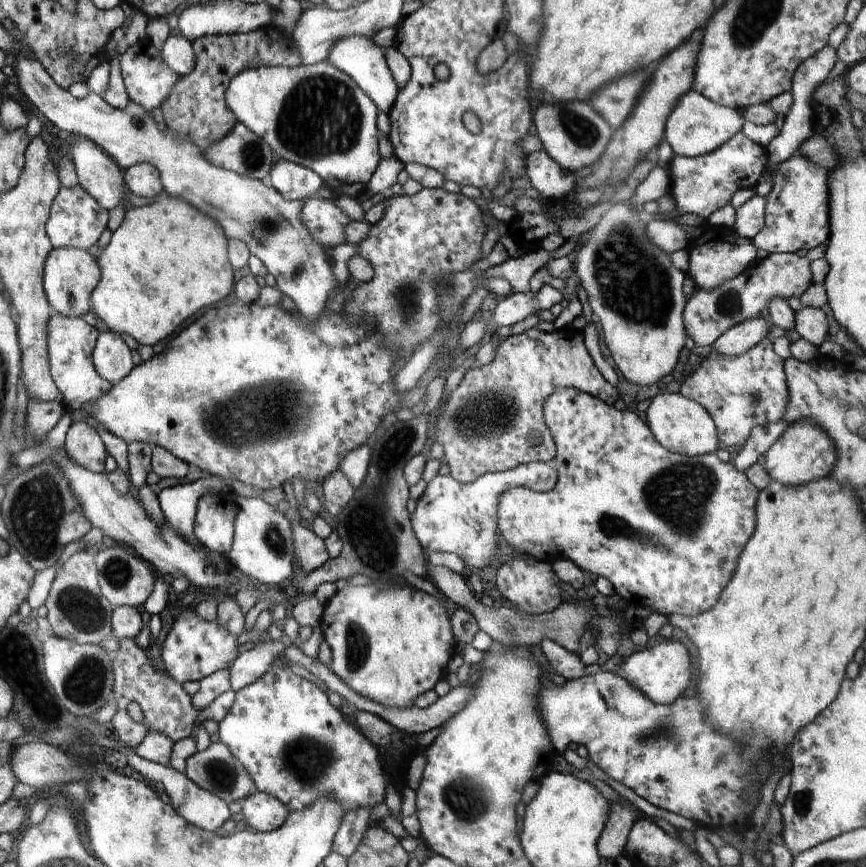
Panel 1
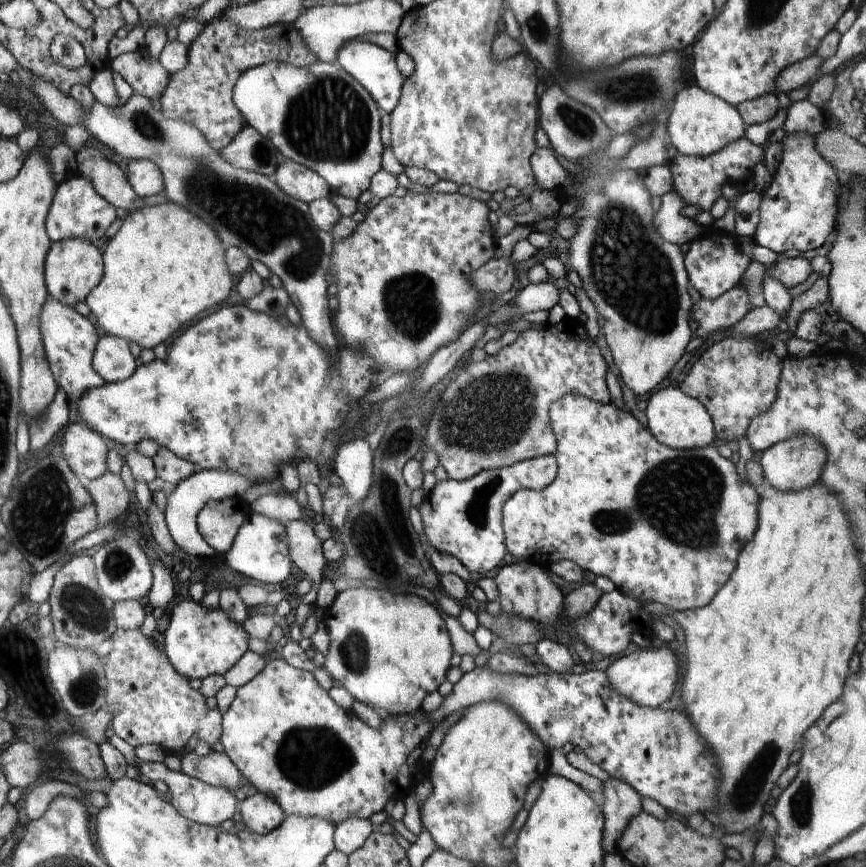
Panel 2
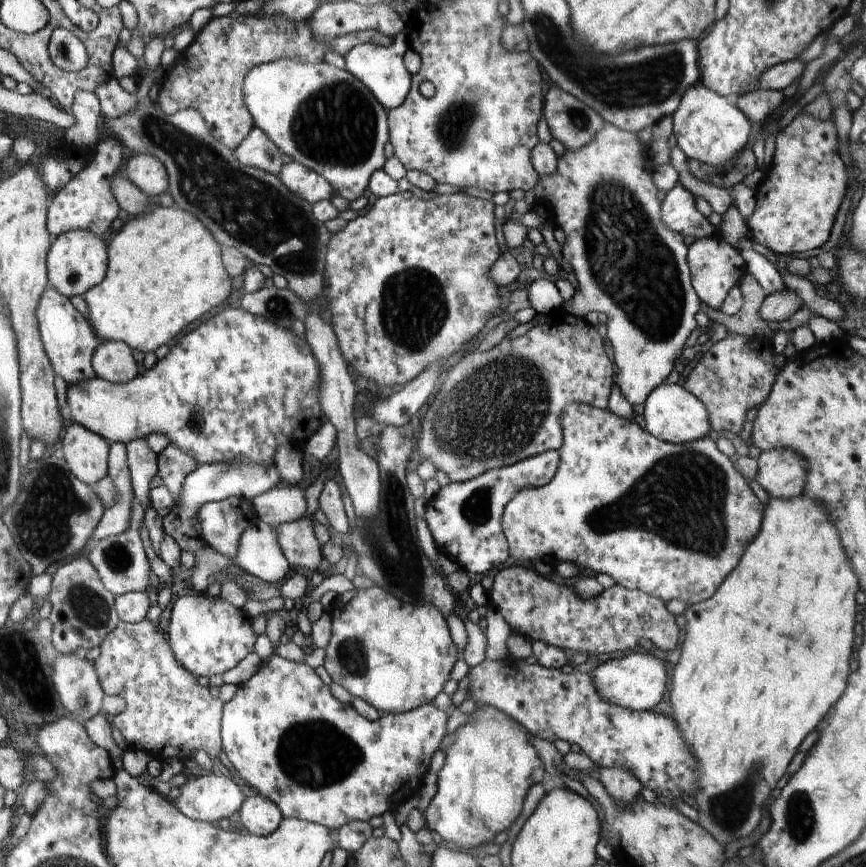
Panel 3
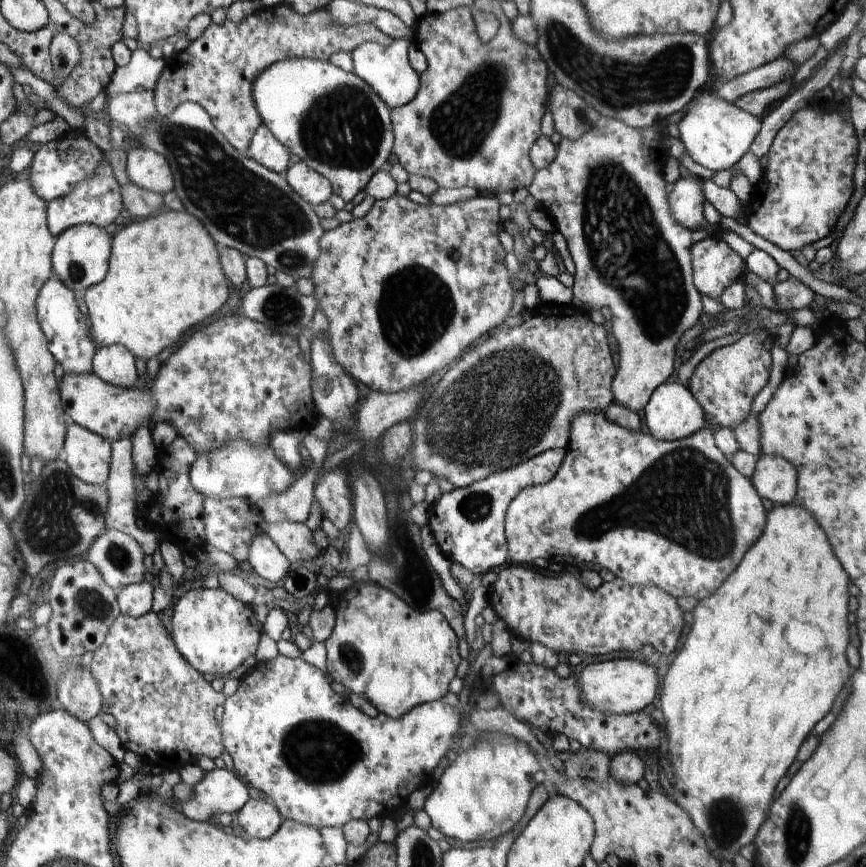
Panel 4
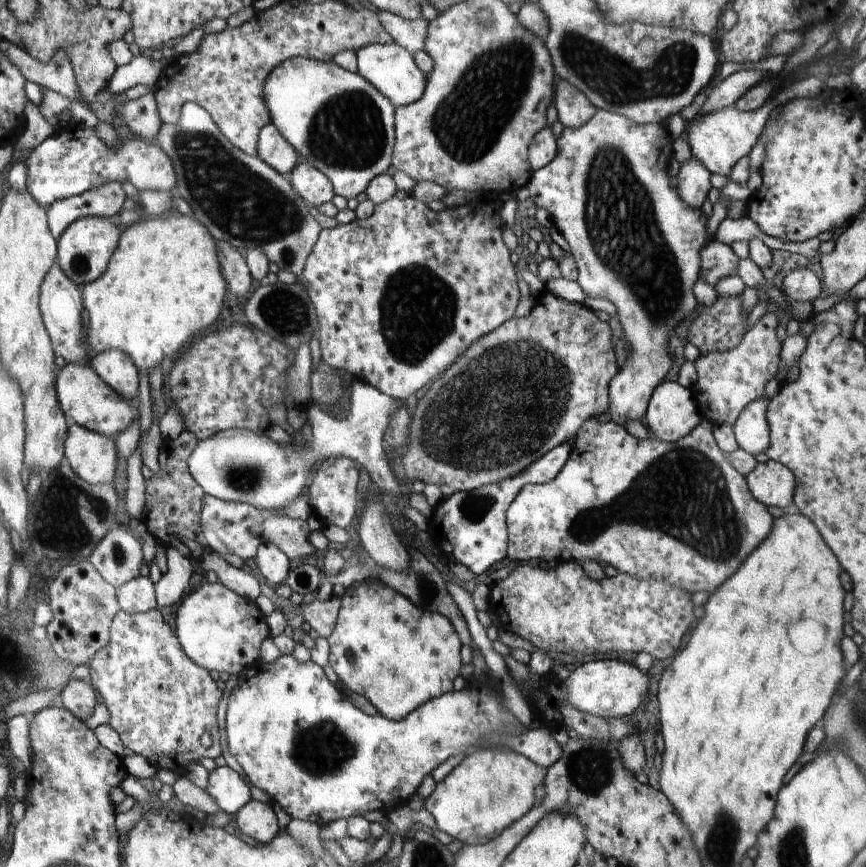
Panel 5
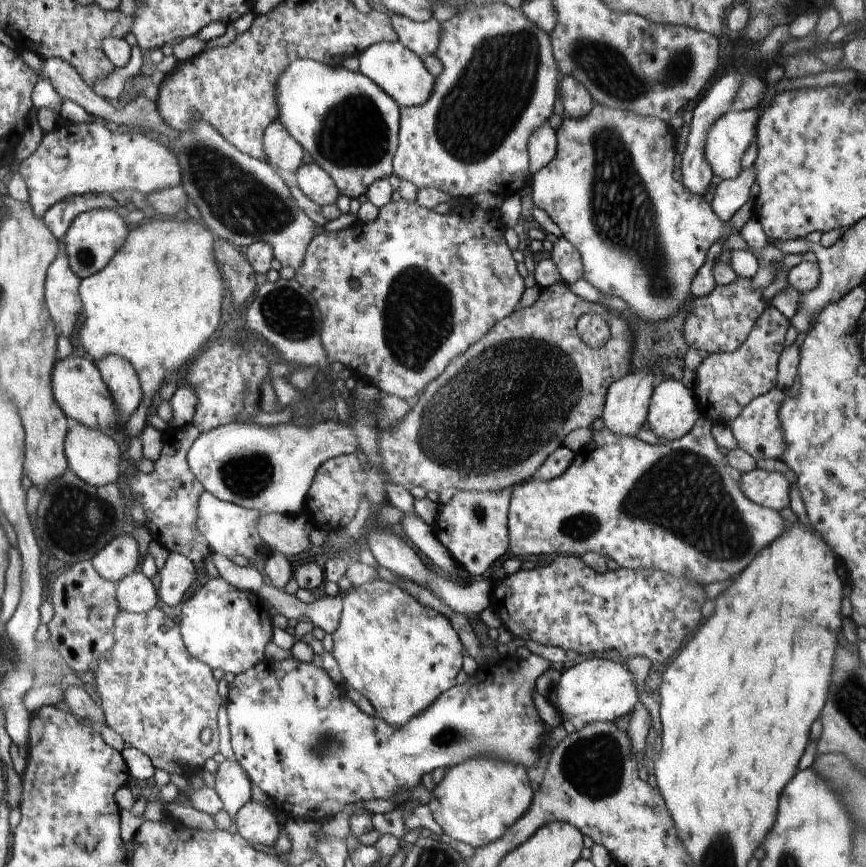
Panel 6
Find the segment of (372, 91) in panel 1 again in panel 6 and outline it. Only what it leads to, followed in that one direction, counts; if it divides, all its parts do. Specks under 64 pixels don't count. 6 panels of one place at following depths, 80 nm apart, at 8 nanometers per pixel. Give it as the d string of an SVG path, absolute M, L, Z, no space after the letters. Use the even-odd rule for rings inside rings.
M400 41L374 43L359 54L358 60L359 71L386 92L400 108L421 105L433 92L435 78L426 70L421 57Z

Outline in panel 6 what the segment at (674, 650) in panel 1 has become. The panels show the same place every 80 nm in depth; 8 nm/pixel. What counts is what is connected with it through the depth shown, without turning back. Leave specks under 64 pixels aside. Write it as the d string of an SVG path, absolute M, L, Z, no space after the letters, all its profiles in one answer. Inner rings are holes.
M600 657L590 658L560 674L550 696L556 700L563 717L568 717L575 725L621 719L640 702L633 674L626 666Z

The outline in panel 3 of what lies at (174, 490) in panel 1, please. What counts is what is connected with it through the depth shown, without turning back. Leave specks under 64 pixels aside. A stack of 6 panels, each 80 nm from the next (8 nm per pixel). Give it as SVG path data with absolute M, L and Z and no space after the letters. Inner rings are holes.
M212 462L212 464L201 464L197 466L185 480L185 485L182 486L182 494L178 498L178 502L174 504L170 513L163 519L164 531L180 546L181 550L187 550L196 555L200 548L207 545L196 534L194 530L194 522L192 516L196 515L200 508L208 502L219 502L231 497L243 499L252 502L254 498L258 498L260 494L264 494L268 490L278 488L283 484L276 464L246 464L246 462Z

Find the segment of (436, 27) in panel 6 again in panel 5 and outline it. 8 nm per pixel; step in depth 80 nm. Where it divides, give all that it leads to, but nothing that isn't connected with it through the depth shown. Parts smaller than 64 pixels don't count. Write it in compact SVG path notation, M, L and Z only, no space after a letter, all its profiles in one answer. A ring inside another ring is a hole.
M388 11L376 12L381 25L393 38L393 42L409 50L411 55L423 50L428 30L428 23L424 19L409 21Z

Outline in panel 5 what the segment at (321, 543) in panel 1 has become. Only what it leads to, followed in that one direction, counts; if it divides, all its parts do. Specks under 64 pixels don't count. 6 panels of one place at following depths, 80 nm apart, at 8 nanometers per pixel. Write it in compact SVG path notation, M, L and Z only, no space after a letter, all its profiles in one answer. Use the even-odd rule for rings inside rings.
M269 515L263 523L264 541L274 543L289 560L298 556L310 556L316 549L309 541L308 523L280 515Z

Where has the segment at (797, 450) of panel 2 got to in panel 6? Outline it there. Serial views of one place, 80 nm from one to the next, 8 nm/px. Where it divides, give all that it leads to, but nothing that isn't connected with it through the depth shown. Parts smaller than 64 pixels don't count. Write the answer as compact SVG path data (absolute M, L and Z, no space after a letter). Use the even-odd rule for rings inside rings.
M756 468L741 475L739 485L752 502L779 511L789 511L791 483L783 473Z

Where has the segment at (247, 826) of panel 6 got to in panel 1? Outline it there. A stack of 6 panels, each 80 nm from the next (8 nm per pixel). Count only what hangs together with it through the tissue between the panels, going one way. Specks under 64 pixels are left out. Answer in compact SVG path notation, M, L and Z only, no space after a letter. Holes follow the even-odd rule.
M255 791L244 799L243 814L249 827L267 833L284 824L289 812L280 799Z

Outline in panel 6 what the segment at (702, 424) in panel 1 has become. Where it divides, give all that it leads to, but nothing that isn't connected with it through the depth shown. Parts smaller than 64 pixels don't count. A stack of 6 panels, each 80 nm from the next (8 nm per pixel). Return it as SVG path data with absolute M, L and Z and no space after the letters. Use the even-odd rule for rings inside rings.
M667 379L653 390L646 427L660 440L673 441L688 434L700 416L694 389Z

